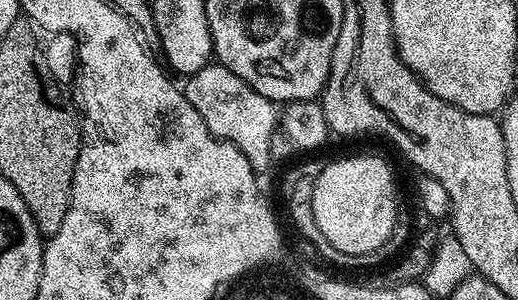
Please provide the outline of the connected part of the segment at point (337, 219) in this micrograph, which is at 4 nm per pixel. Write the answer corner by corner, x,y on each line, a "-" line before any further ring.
361,154
358,158
341,158
330,166
322,165
314,184
313,211
315,224
319,224
319,232
327,236
327,240
336,250
347,256
375,253
391,238
399,211
397,194
393,191
393,174
389,171
388,164
373,154

